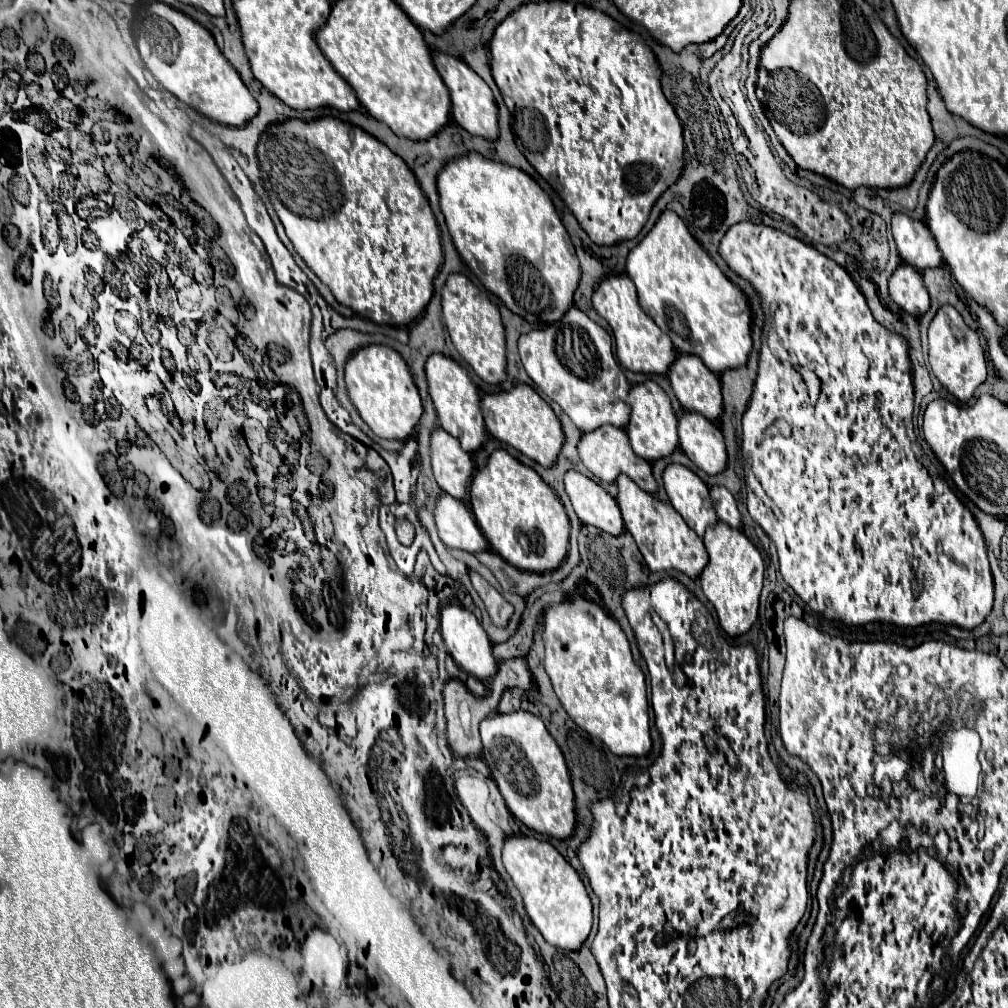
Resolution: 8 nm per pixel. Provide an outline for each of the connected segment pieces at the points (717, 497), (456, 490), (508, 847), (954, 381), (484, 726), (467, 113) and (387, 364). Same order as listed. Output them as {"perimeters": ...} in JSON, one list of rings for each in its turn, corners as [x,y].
{"perimeters":[[[[710,487],[710,497],[720,521],[728,523],[734,529],[740,529],[740,511],[726,487]]],[[[436,427],[430,435],[430,459],[440,489],[456,499],[464,499],[472,475],[472,459],[442,427]]],[[[506,837],[502,863],[524,899],[530,921],[542,937],[558,949],[580,949],[592,929],[592,903],[572,865],[550,843],[532,837]]],[[[942,305],[928,327],[928,359],[938,381],[960,401],[968,401],[976,387],[986,381],[986,357],[980,347],[980,339],[976,331],[972,331],[962,315],[952,305]]],[[[526,711],[506,715],[494,713],[480,723],[480,735],[484,761],[490,767],[492,779],[496,781],[510,813],[532,831],[556,839],[568,839],[576,825],[574,791],[562,751],[542,719]]],[[[432,51],[432,61],[434,61],[434,67],[440,73],[444,85],[450,91],[452,119],[460,127],[464,127],[470,135],[484,137],[484,139],[498,139],[498,111],[496,111],[494,95],[490,91],[490,87],[482,81],[482,77],[476,75],[476,71],[462,59],[446,55],[442,51]]],[[[366,345],[348,357],[346,395],[366,425],[382,439],[408,439],[422,417],[422,401],[408,365],[398,351],[386,345]]]]}

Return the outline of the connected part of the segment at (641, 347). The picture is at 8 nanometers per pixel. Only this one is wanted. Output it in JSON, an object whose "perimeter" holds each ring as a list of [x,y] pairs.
{"perimeter":[[[628,275],[604,277],[592,295],[592,305],[596,313],[604,317],[612,327],[616,339],[616,355],[622,367],[636,373],[668,373],[672,361],[676,359],[676,349],[666,333],[662,333],[660,327],[638,305],[636,287]]]}

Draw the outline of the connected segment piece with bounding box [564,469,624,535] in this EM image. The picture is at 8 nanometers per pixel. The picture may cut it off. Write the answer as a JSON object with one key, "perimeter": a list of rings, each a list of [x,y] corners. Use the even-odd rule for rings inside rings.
{"perimeter":[[[574,469],[566,473],[564,483],[572,507],[584,525],[594,525],[610,535],[620,535],[624,531],[616,499],[612,499],[602,485]]]}

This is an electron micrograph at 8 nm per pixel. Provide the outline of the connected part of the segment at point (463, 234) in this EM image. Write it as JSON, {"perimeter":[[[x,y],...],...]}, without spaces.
{"perimeter":[[[476,151],[450,159],[438,173],[438,195],[440,209],[446,217],[450,237],[472,273],[480,283],[494,293],[512,313],[520,315],[528,323],[554,323],[562,319],[564,311],[572,305],[572,295],[580,281],[580,265],[564,229],[552,199],[542,191],[542,187],[526,175],[522,169],[512,167],[502,161],[492,161]]]}

